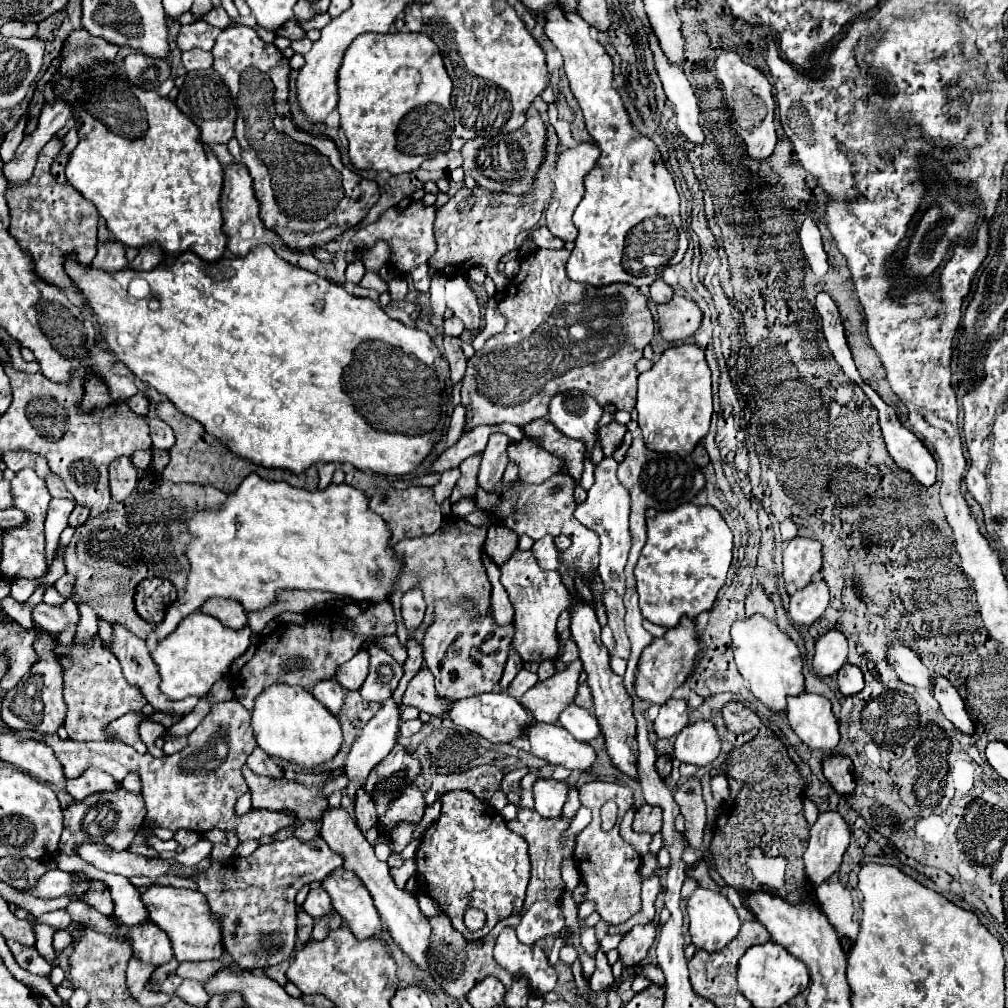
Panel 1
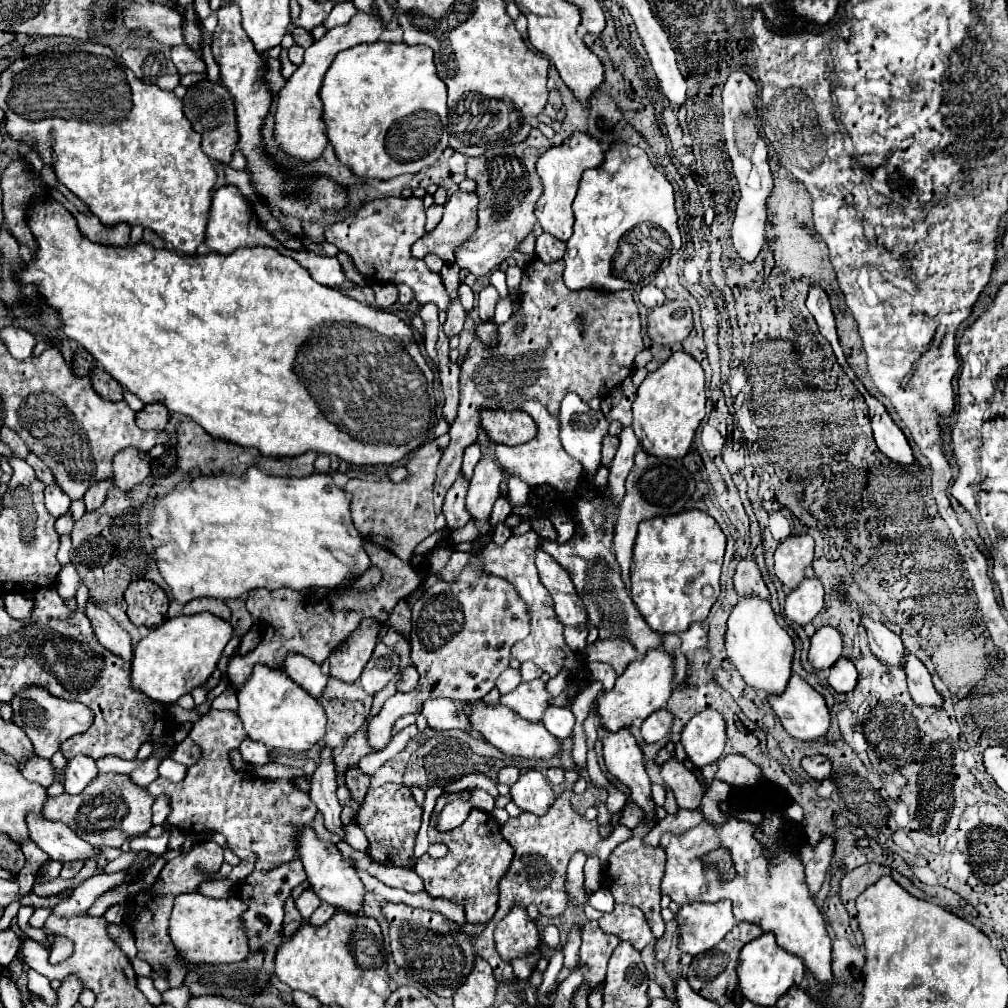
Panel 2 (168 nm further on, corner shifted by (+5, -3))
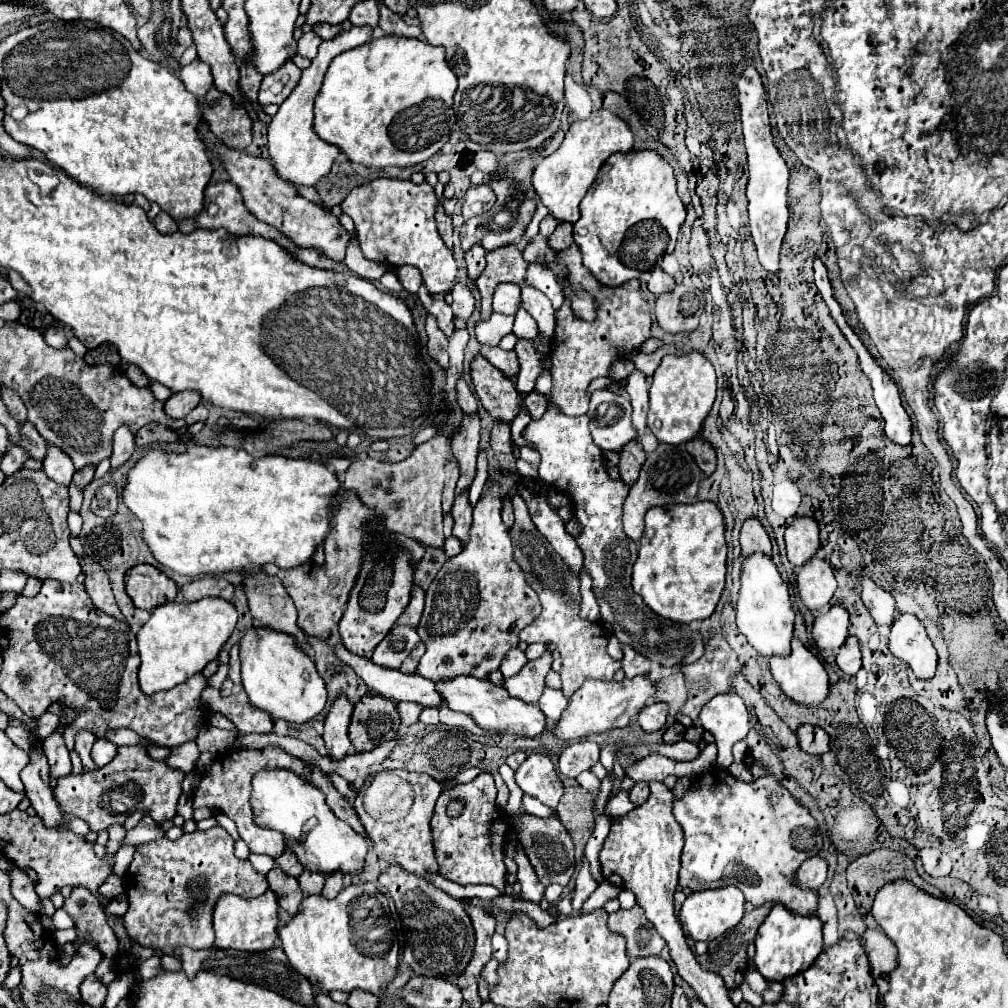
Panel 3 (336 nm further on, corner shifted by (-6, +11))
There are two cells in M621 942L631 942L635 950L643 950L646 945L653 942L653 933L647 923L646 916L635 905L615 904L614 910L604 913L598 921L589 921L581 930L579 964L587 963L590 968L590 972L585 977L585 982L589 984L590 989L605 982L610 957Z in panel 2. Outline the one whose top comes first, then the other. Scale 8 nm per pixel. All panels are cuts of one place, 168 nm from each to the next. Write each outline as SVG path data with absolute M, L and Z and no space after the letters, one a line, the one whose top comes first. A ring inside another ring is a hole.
M615 904L614 910L604 913L597 922L602 932L617 935L621 942L631 942L635 950L653 942L646 916L635 905Z
M596 920L589 921L581 930L579 964L587 963L590 968L590 972L585 977L585 982L589 984L590 989L605 982L608 962L620 943L621 940L617 935L602 932Z

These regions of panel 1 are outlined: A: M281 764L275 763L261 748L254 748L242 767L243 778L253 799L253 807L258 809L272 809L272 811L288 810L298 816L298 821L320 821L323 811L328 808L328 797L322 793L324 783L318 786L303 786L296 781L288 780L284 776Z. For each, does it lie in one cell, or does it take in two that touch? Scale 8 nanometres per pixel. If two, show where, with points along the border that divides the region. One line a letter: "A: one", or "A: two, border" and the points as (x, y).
A: two, border (246, 762), (246, 765), (259, 775), (283, 776)

